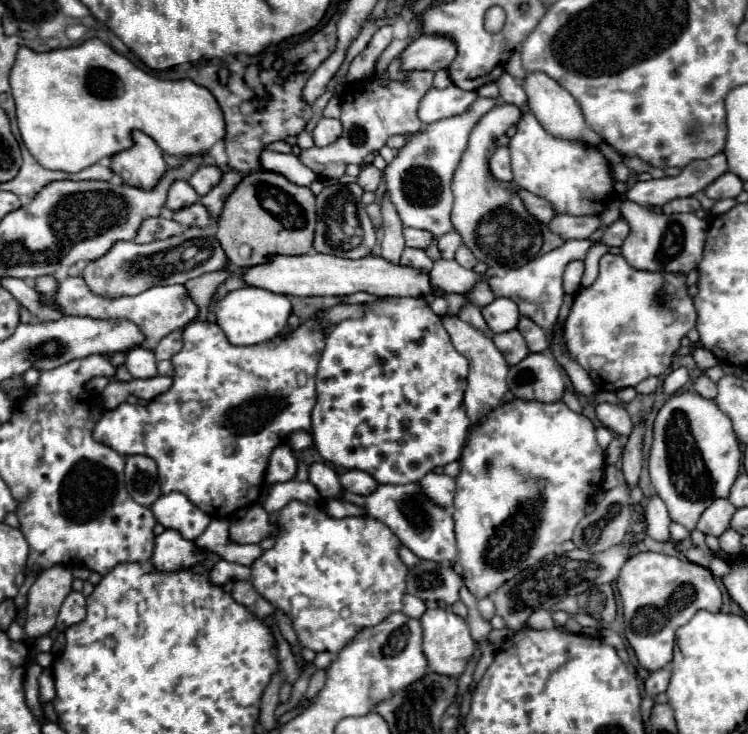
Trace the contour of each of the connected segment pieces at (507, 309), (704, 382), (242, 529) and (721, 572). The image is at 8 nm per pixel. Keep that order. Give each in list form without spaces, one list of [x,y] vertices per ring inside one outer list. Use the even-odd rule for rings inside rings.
[[[496,298],[492,304],[482,308],[482,314],[494,334],[514,330],[520,320],[520,310],[510,298]]]
[[[704,374],[694,382],[694,390],[696,390],[700,396],[708,398],[708,400],[714,400],[714,398],[716,398],[716,384],[714,384],[708,376],[704,376]]]
[[[256,504],[248,508],[246,516],[230,526],[230,538],[238,544],[260,544],[266,536],[276,536],[280,530],[278,524],[270,522],[268,512]]]
[[[714,558],[714,560],[710,562],[710,570],[712,570],[714,576],[722,578],[722,576],[726,576],[726,574],[732,570],[732,566],[730,566],[726,560],[722,560],[722,558]]]

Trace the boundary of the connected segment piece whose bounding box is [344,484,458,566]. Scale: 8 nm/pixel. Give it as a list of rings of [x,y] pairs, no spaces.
[[[380,484],[372,494],[358,496],[358,494],[344,494],[344,498],[360,508],[364,512],[380,522],[384,522],[398,540],[408,546],[418,558],[428,558],[434,562],[440,562],[440,566],[452,566],[458,556],[456,540],[454,540],[454,518],[448,510],[434,504],[430,498],[426,498],[416,484],[408,486],[390,486]]]

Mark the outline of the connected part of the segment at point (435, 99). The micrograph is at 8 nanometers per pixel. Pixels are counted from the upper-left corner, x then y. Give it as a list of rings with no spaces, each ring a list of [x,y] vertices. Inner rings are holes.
[[[450,84],[444,90],[432,88],[420,102],[418,118],[424,124],[432,124],[442,118],[452,118],[452,116],[464,114],[476,102],[476,98],[478,98],[476,92],[460,90],[456,84]]]

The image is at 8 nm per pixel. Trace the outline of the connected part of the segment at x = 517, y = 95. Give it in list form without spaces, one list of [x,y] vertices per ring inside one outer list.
[[[504,72],[498,80],[496,80],[498,88],[500,88],[500,96],[502,96],[502,102],[508,102],[508,104],[516,104],[516,106],[522,106],[526,102],[526,94],[522,90],[522,86],[508,74]]]

